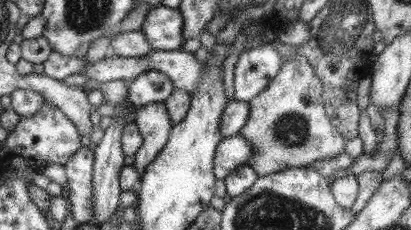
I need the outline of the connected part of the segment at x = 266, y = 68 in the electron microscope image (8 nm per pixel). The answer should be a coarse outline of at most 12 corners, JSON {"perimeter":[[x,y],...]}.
{"perimeter":[[269,44],[242,52],[233,100],[247,103],[277,75],[281,59]]}

